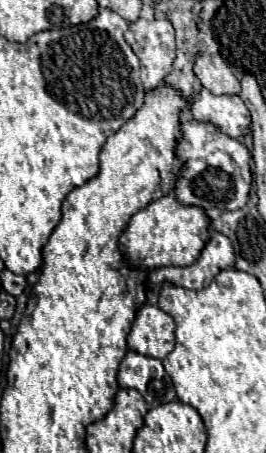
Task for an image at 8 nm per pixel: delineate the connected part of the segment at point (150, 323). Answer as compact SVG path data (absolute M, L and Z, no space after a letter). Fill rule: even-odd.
M141 306L127 336L131 350L163 360L175 346L175 322L157 306Z

